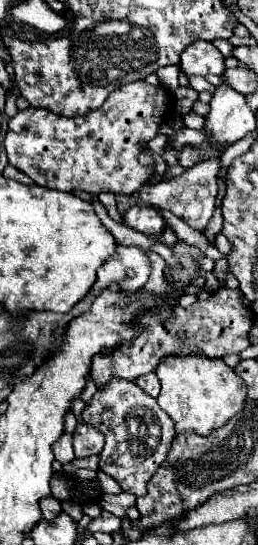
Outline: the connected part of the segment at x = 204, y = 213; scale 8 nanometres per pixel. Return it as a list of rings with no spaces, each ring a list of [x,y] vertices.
[[[208,157],[198,165],[194,165],[192,169],[188,169],[186,173],[182,173],[180,177],[174,177],[170,181],[160,181],[160,183],[146,183],[142,189],[132,193],[132,197],[156,209],[172,211],[192,229],[202,231],[214,213],[214,197],[218,193],[218,185],[216,185],[218,171],[220,171],[220,157]]]

